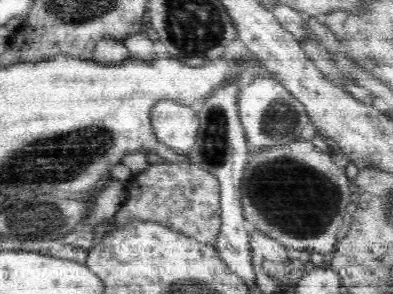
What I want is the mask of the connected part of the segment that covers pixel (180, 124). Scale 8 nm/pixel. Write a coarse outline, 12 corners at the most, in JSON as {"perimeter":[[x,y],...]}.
{"perimeter":[[158,100],[149,122],[164,147],[188,154],[198,134],[198,109]]}

